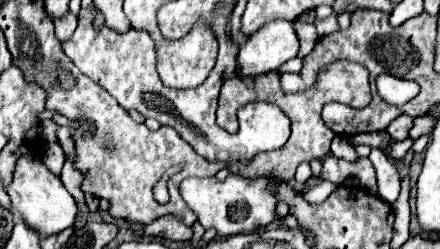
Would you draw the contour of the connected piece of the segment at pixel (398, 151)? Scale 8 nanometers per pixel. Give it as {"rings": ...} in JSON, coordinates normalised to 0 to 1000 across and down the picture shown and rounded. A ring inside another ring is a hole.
{"rings":[[[930,554],[911,570],[893,558],[886,586],[877,594],[873,610],[893,639],[911,639],[932,606],[939,570],[941,566]]]}

